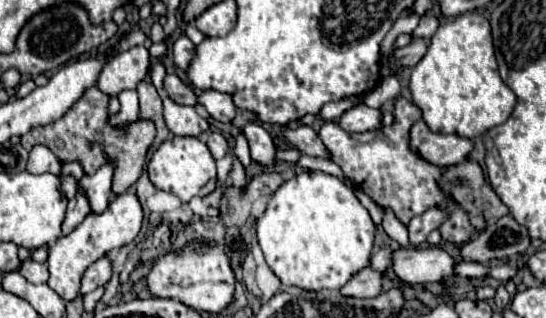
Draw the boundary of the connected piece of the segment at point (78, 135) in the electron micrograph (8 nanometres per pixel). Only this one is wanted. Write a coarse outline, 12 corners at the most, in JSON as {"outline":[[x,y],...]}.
{"outline":[[99,88],[21,146],[49,146],[85,174],[113,164],[111,192],[141,176],[153,122],[109,124]]}

